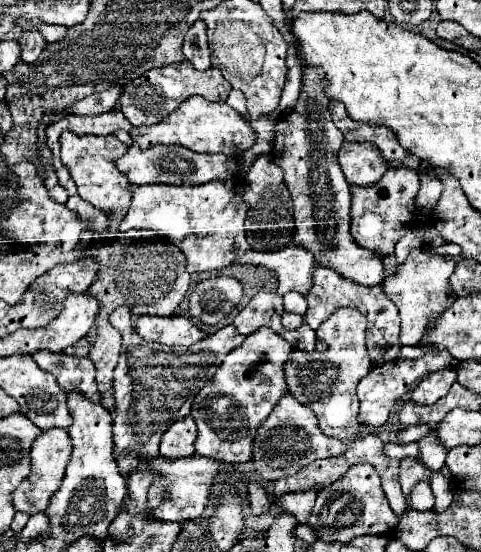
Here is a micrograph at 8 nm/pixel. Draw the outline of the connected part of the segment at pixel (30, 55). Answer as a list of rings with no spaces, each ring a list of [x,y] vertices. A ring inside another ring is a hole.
[[[26,31],[18,41],[20,41],[20,47],[22,47],[22,61],[24,63],[36,61],[48,45],[38,31]]]

